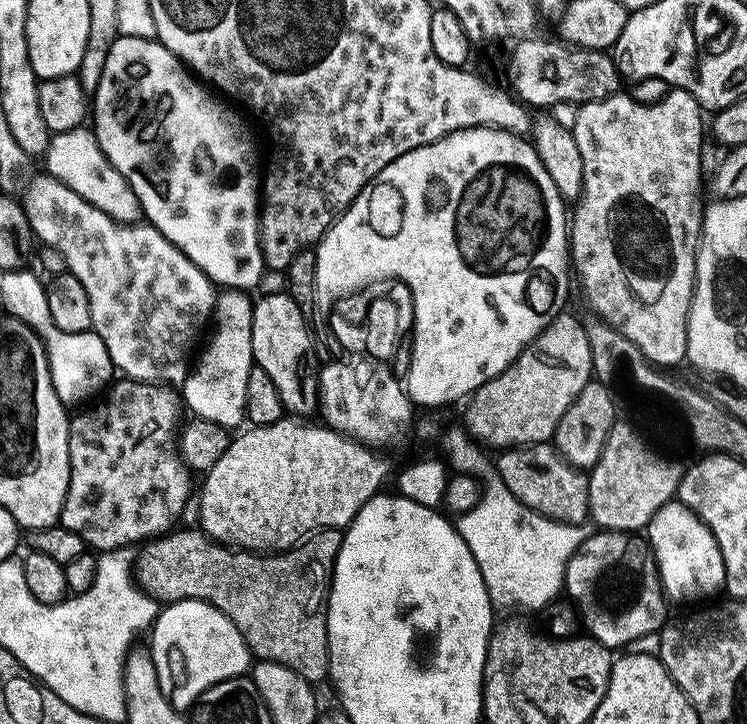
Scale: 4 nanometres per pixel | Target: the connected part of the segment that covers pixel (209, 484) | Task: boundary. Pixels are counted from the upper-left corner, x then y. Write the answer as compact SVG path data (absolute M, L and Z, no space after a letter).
M285 418L270 426L252 426L229 443L222 458L203 477L204 489L200 492L199 527L211 539L261 554L287 550L321 528L347 529L360 507L383 489L380 487L388 476L388 464L376 453L379 451L342 432L308 422Z

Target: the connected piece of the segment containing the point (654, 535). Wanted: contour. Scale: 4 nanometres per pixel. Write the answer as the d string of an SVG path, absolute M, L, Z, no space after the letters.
M664 504L649 522L646 535L652 543L652 560L659 572L660 585L669 601L677 600L680 604L688 604L691 600L704 602L712 598L707 596L724 588L724 563L716 539L685 504Z

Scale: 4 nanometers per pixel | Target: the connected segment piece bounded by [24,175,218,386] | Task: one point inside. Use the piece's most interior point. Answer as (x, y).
(146, 298)

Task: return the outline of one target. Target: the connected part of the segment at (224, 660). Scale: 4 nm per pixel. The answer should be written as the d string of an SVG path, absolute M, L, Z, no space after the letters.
M177 600L159 609L150 629L155 659L161 665L184 664L184 681L170 689L174 705L194 703L218 681L233 675L232 660L236 660L243 638L242 634L228 636L228 632L239 632L238 626L205 600Z

